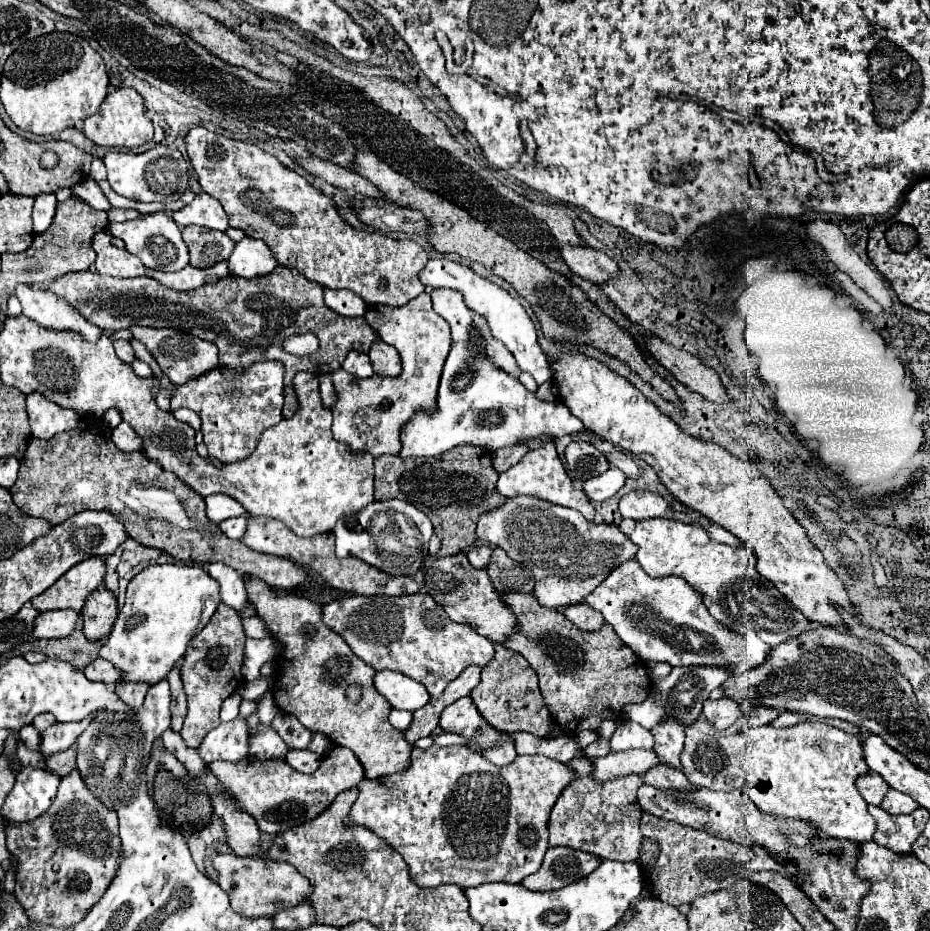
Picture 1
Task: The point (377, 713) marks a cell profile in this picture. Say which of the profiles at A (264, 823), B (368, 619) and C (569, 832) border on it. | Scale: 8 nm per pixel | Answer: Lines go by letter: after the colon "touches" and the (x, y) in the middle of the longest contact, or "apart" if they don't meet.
A: touches (355, 756)
B: touches (345, 642)
C: apart

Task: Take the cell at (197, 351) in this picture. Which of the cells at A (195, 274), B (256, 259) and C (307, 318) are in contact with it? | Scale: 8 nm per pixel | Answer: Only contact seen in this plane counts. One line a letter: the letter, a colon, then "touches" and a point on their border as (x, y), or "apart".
A: apart
B: apart
C: touches (185, 332)

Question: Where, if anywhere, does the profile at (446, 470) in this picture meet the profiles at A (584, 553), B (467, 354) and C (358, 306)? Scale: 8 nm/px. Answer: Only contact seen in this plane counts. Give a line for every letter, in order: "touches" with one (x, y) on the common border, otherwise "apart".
A: touches (484, 514)
B: touches (445, 452)
C: apart

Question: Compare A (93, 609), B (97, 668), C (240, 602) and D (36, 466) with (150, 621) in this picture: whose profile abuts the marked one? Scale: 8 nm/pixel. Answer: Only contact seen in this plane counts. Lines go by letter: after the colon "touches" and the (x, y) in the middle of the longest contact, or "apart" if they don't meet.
A: touches (113, 625)
B: touches (112, 665)
C: touches (215, 580)
D: touches (192, 563)

